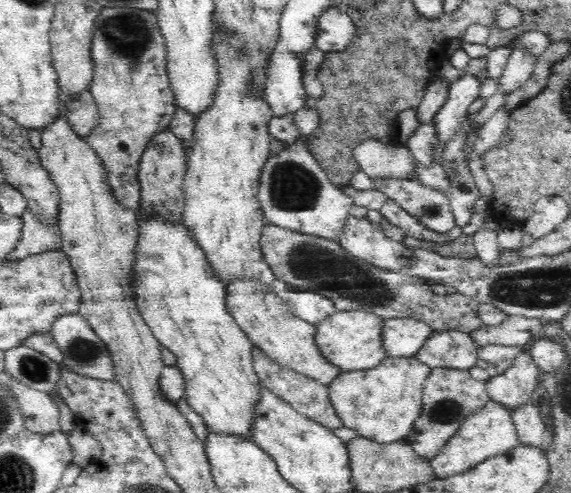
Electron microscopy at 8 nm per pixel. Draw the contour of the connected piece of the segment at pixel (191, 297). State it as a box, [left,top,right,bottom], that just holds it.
[135,218,262,440]

